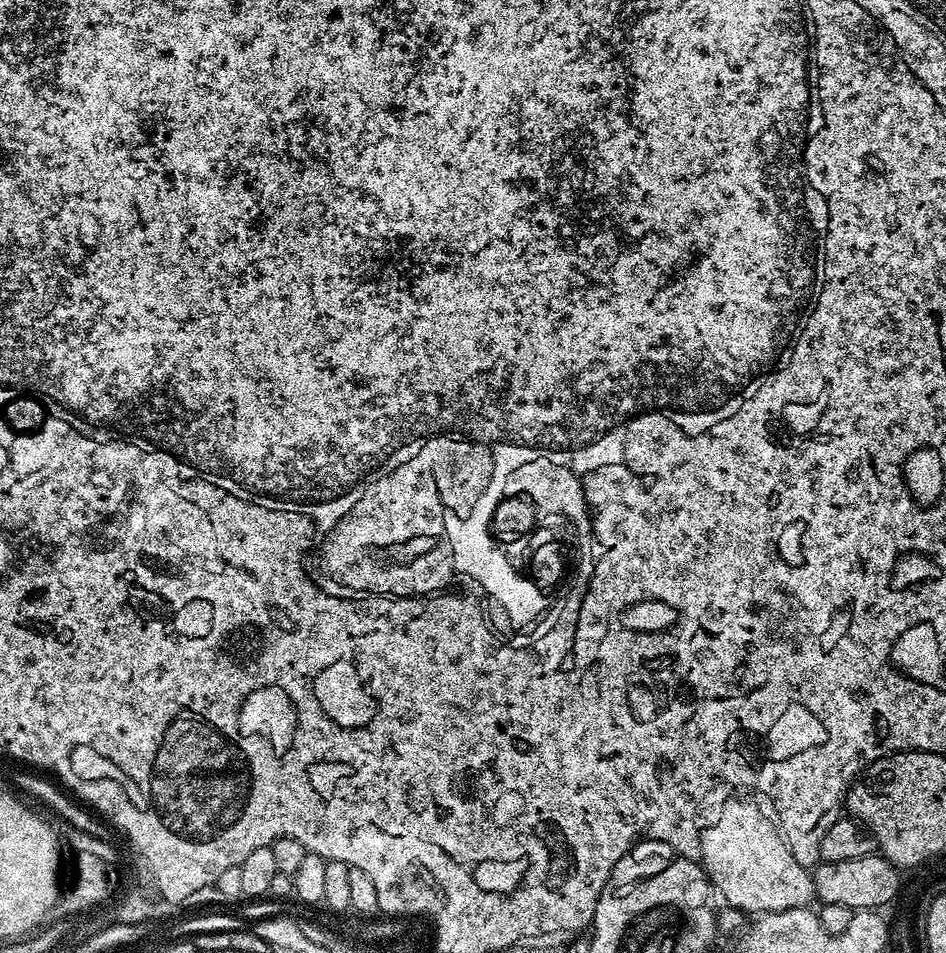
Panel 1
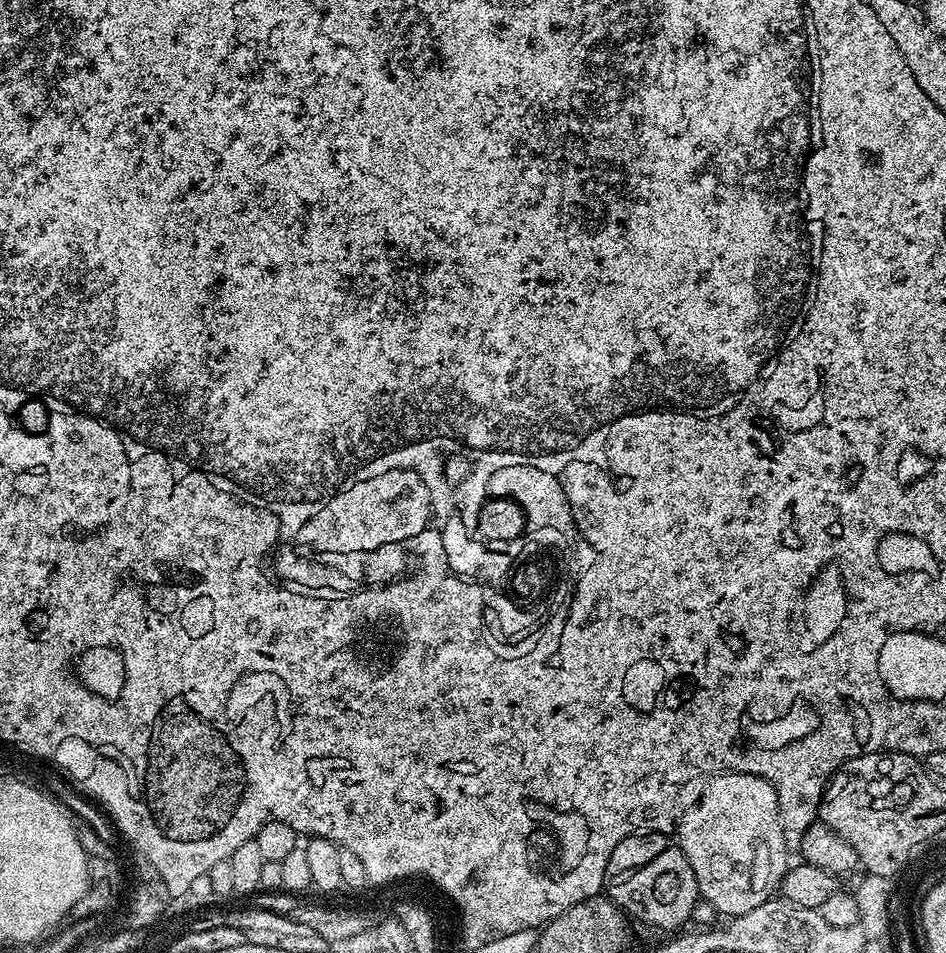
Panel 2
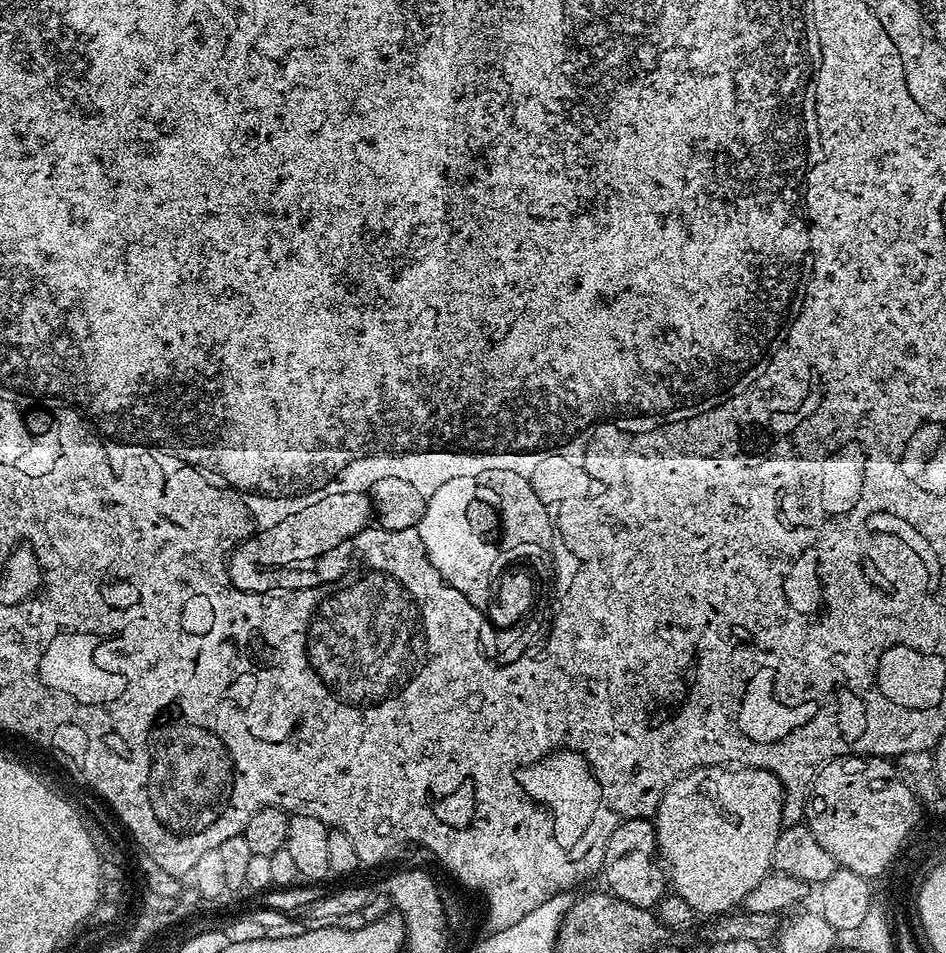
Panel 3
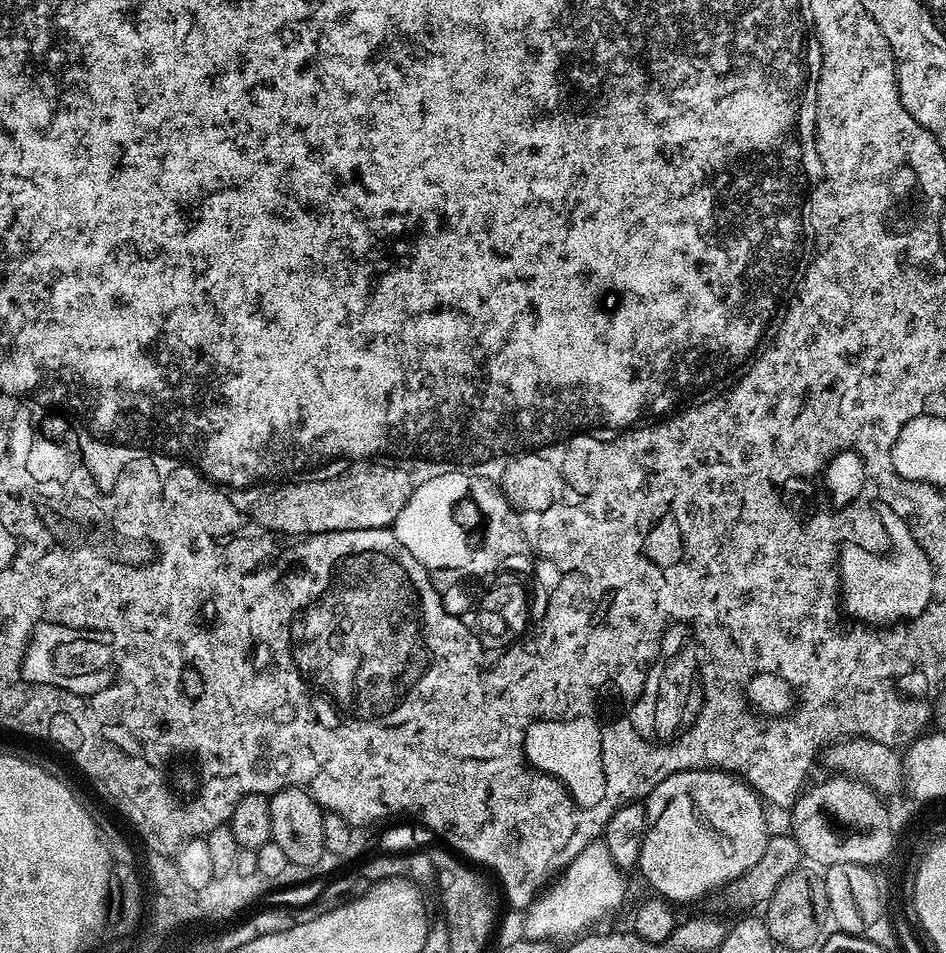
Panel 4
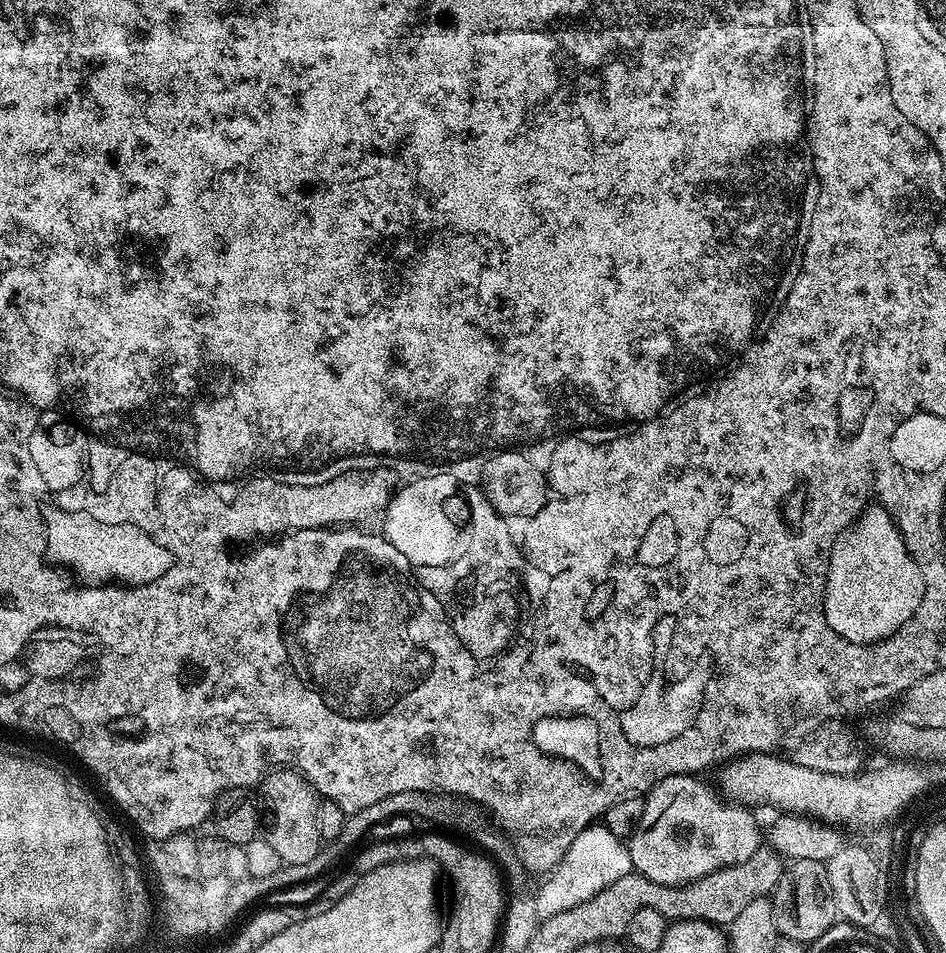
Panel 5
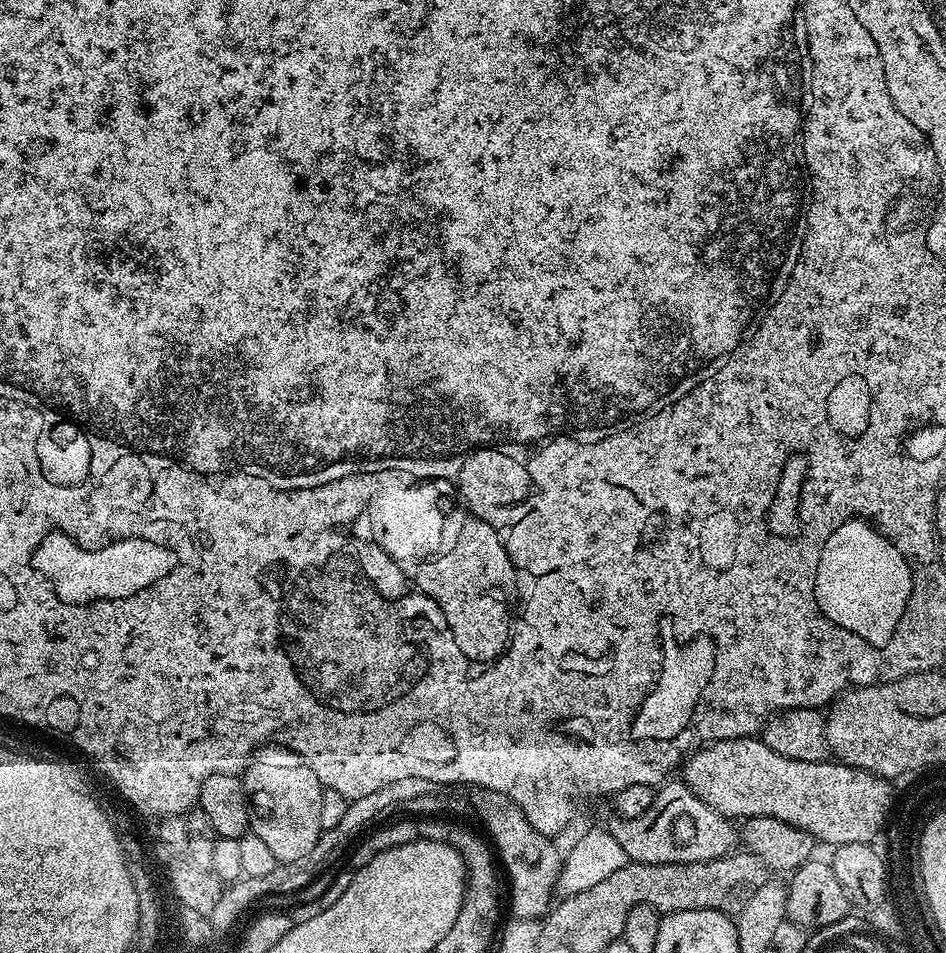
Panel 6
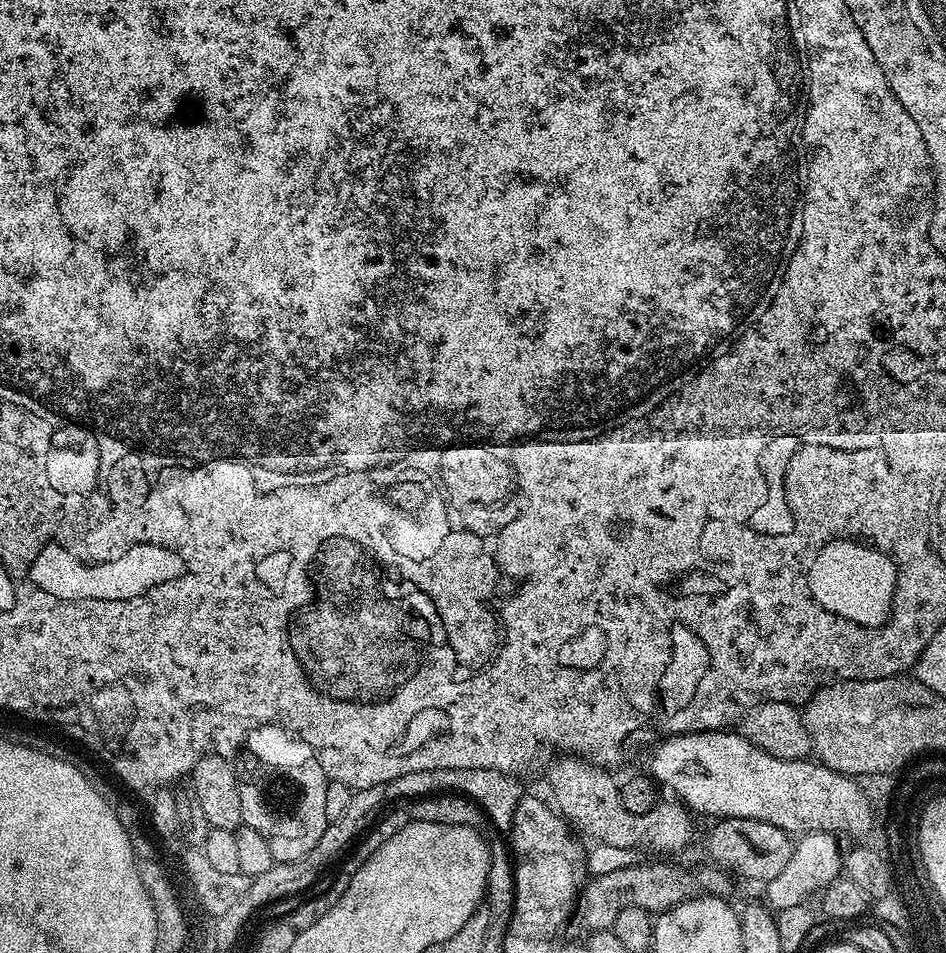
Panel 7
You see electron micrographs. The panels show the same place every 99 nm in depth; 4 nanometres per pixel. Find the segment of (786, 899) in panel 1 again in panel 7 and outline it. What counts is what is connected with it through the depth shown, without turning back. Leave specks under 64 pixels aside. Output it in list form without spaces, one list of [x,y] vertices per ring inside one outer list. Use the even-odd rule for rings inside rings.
[[[571,754],[556,759],[560,760],[554,761],[548,772],[555,807],[577,833],[585,832],[590,841],[633,850],[649,848],[652,852],[680,852],[691,842],[694,816],[681,801],[664,798],[646,814],[630,814],[622,806],[620,784],[609,769]]]

